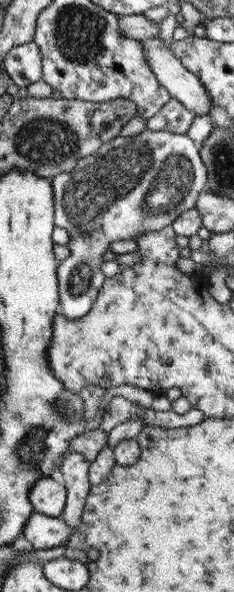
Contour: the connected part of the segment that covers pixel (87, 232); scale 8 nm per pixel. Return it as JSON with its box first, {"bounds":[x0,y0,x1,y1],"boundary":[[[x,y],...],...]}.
{"bounds":[52,128,207,321],"boundary":[[[146,128],[142,133],[131,137],[116,137],[110,142],[104,143],[93,155],[85,157],[81,165],[76,166],[72,171],[61,172],[52,177],[52,188],[54,189],[54,201],[56,205],[55,223],[58,228],[63,228],[68,232],[70,240],[68,241],[68,248],[70,249],[70,256],[61,261],[59,268],[59,281],[60,281],[60,304],[62,316],[73,321],[77,318],[82,318],[88,311],[94,306],[95,299],[98,298],[99,291],[103,288],[106,277],[104,272],[100,269],[100,265],[106,262],[104,254],[108,254],[110,249],[108,246],[114,242],[114,240],[130,240],[133,236],[139,236],[141,232],[145,230],[160,230],[165,226],[170,226],[172,221],[176,220],[182,213],[195,209],[197,198],[201,192],[206,190],[207,186],[207,172],[206,165],[199,155],[199,145],[191,139],[186,133],[172,133],[169,131],[154,131]]]}

